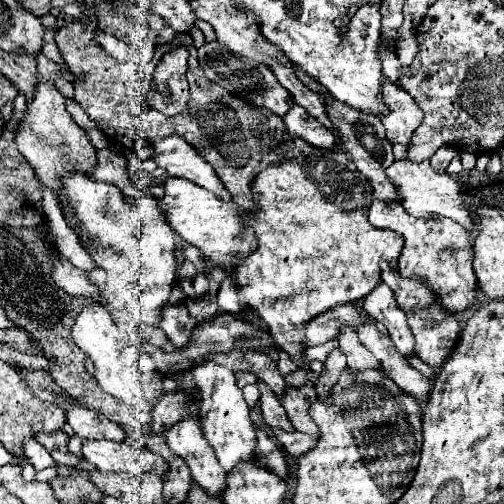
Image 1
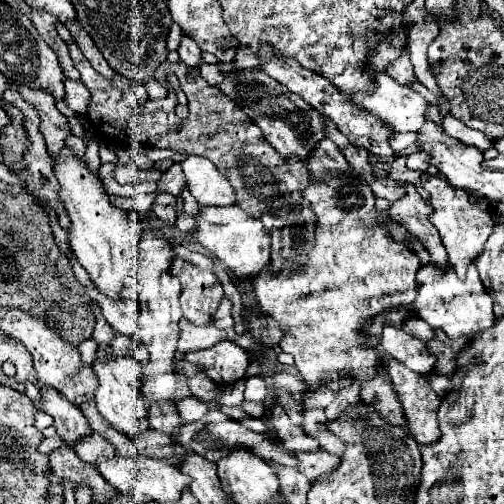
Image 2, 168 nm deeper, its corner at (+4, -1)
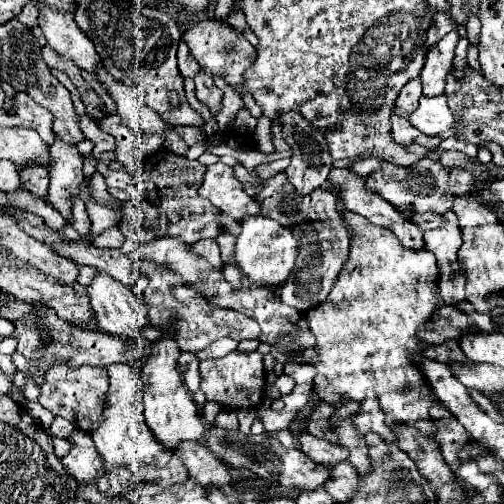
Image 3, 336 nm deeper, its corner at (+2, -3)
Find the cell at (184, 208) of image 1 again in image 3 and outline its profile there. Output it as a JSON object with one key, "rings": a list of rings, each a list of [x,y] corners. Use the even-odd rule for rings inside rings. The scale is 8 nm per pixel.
{"rings":[[[249,215],[239,221],[239,235],[235,239],[235,265],[253,283],[261,285],[283,285],[293,269],[297,257],[297,241],[291,231],[273,219],[263,215]]]}

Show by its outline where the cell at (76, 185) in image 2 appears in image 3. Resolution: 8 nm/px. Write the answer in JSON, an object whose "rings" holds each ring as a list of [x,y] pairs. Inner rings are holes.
{"rings":[[[97,269],[95,277],[93,277],[93,283],[89,285],[87,295],[91,299],[91,307],[95,309],[97,325],[99,325],[101,331],[111,333],[111,335],[119,335],[119,337],[139,339],[139,341],[143,339],[141,329],[147,323],[147,307],[145,307],[143,301],[137,299],[137,295],[127,285],[123,285],[117,279],[113,279],[109,273]]]}

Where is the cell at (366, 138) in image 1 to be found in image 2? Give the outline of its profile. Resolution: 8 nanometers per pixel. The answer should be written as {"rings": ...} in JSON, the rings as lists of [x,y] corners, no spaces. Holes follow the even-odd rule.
{"rings":[[[405,185],[407,187],[407,195],[395,203],[391,203],[391,217],[397,219],[401,225],[405,225],[431,253],[431,259],[439,261],[439,265],[443,265],[443,261],[447,261],[447,253],[443,249],[441,237],[435,229],[435,225],[429,221],[431,215],[431,207],[427,207],[417,189],[413,185]]]}

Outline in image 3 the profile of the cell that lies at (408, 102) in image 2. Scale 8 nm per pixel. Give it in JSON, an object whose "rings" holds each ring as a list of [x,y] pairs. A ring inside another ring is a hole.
{"rings":[[[445,95],[421,97],[419,107],[413,113],[409,113],[405,119],[425,135],[443,133],[455,123],[455,117],[451,115],[451,109],[447,107]]]}

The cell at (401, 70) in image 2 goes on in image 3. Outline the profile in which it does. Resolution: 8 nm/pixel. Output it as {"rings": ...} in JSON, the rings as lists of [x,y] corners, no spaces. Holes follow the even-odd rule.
{"rings":[[[415,77],[415,79],[411,79],[411,81],[407,81],[403,85],[403,89],[401,89],[401,93],[399,93],[397,101],[395,101],[395,105],[397,105],[395,111],[399,115],[415,111],[419,97],[421,97],[421,81],[419,81],[419,77]]]}

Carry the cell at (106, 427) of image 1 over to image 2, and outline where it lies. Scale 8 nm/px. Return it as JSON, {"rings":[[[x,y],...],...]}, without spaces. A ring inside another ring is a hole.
{"rings":[[[91,433],[89,437],[83,437],[79,445],[75,445],[75,453],[79,455],[81,461],[95,465],[99,457],[115,457],[117,449],[97,433]]]}

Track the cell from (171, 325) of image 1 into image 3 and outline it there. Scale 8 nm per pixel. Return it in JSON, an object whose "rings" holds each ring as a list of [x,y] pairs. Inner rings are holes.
{"rings":[[[231,351],[221,359],[205,359],[199,363],[201,369],[201,391],[205,393],[207,401],[215,401],[225,405],[227,409],[239,407],[255,407],[263,399],[263,385],[265,385],[265,371],[263,371],[263,355],[261,353],[241,353]]]}

